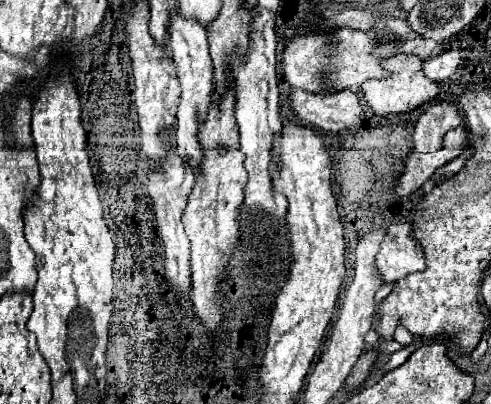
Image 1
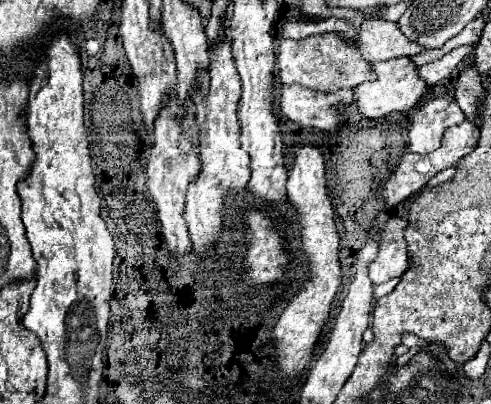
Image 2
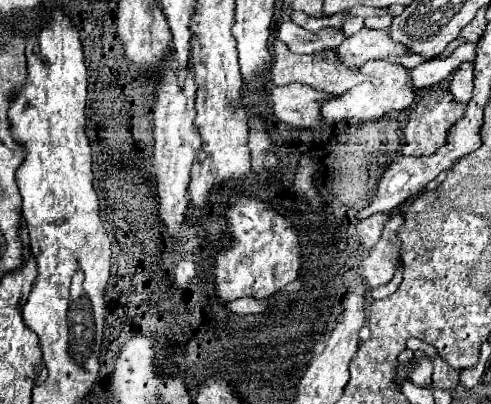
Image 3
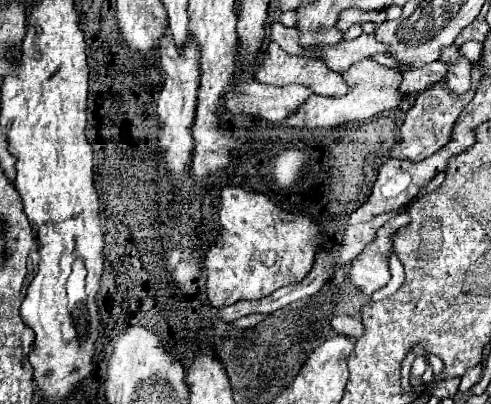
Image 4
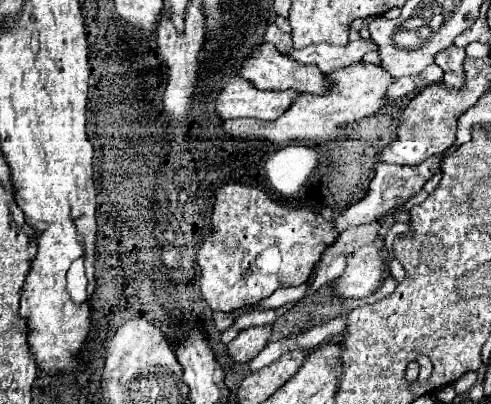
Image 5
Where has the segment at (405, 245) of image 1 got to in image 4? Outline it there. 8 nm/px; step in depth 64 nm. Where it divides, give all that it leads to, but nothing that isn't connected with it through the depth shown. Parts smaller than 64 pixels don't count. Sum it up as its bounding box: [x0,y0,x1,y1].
[350,212,408,296]

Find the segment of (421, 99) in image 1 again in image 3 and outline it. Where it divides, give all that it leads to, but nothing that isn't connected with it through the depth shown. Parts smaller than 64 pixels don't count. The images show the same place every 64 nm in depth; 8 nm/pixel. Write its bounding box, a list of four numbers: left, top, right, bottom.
[320,60,416,124]

